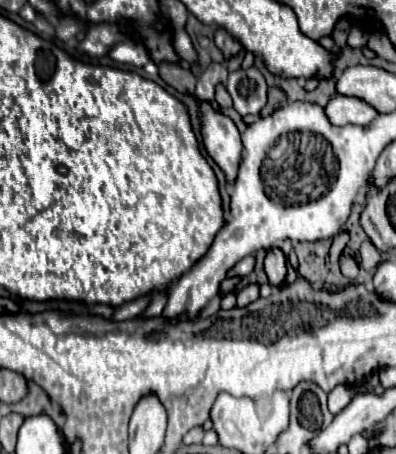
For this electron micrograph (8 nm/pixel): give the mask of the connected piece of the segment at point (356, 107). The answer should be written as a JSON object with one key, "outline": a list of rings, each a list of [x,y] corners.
{"outline":[[[334,94],[328,100],[328,104],[324,106],[324,112],[334,126],[346,126],[346,124],[366,126],[378,114],[368,104],[362,104],[362,100],[354,100],[350,96],[342,96],[342,94]]]}

